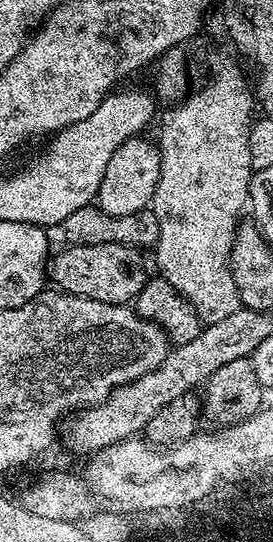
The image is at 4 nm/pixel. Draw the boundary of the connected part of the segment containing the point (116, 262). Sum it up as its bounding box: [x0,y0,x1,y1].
[48,243,148,305]

